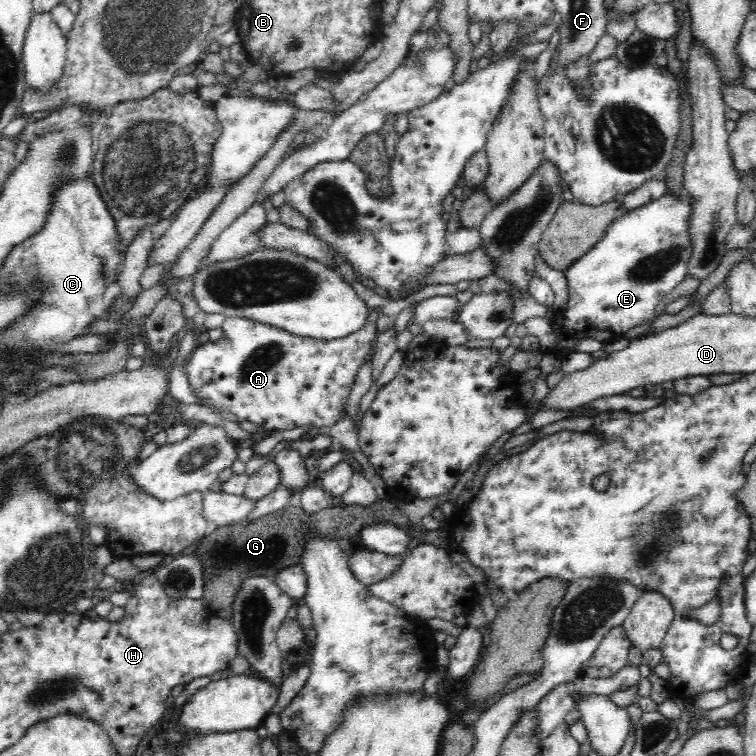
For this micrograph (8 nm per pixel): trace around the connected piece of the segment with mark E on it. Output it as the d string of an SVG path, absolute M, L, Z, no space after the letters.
M664 193L660 198L628 211L624 216L614 219L606 232L586 254L570 264L564 271L567 279L568 303L566 308L552 312L550 315L553 332L558 336L555 346L550 351L543 350L543 355L553 354L558 357L576 351L575 342L594 338L603 344L624 337L630 329L649 324L658 303L670 294L686 278L688 260L692 256L688 220L692 214L690 195Z

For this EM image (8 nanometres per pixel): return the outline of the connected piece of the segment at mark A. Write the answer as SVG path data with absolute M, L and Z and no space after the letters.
M226 318L222 325L224 336L217 342L199 343L185 365L190 388L208 408L216 407L238 416L238 420L254 422L266 431L292 430L303 426L334 426L344 413L346 399L358 371L371 352L378 326L368 321L365 326L346 336L333 340L317 340L295 336L286 330L267 326L248 318Z

